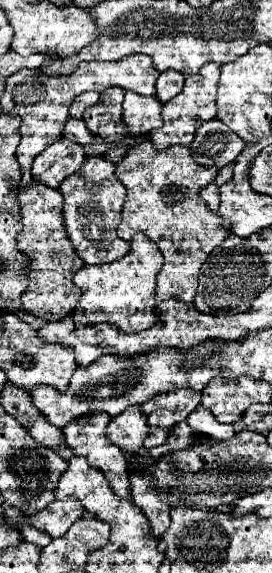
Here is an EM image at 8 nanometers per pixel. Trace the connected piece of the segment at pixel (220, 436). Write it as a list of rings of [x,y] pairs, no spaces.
[[[198,406],[188,418],[186,418],[188,426],[192,426],[196,432],[212,436],[216,440],[228,440],[234,436],[234,424],[220,424],[214,414],[210,414],[210,410],[206,410],[204,406]]]

